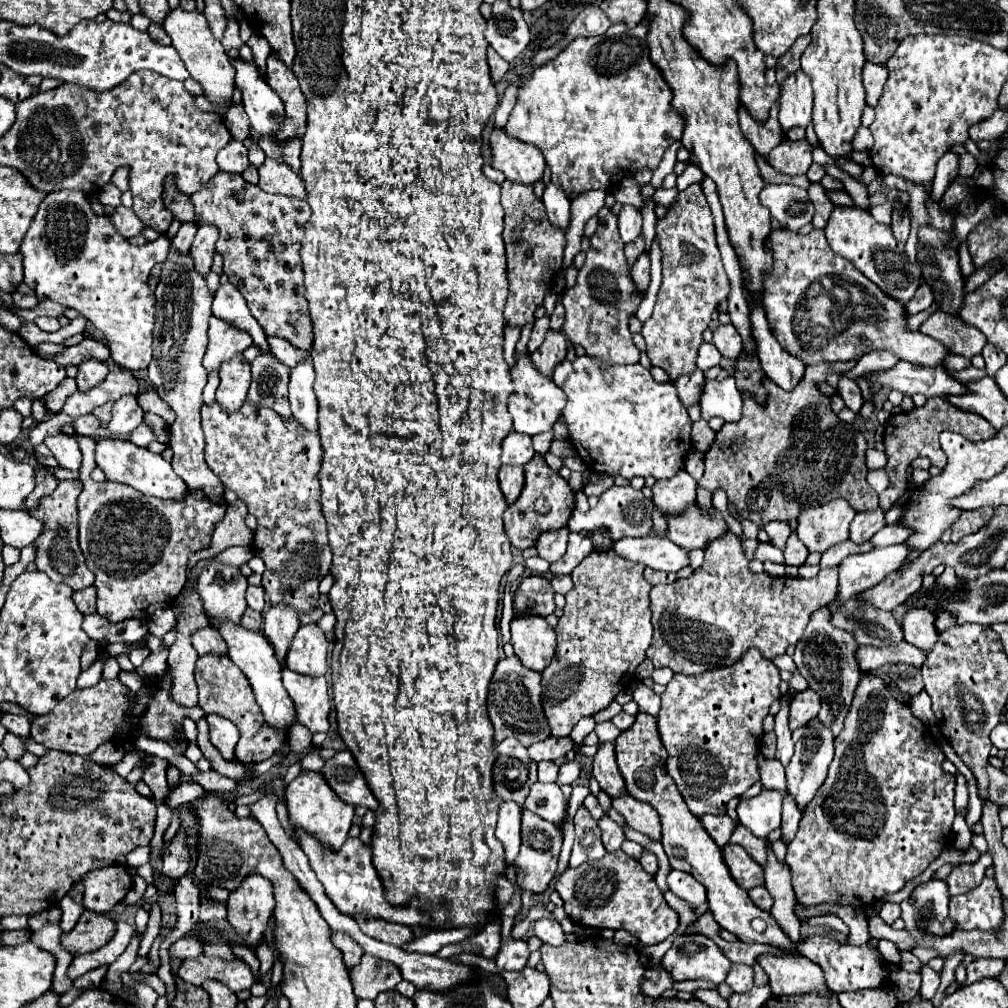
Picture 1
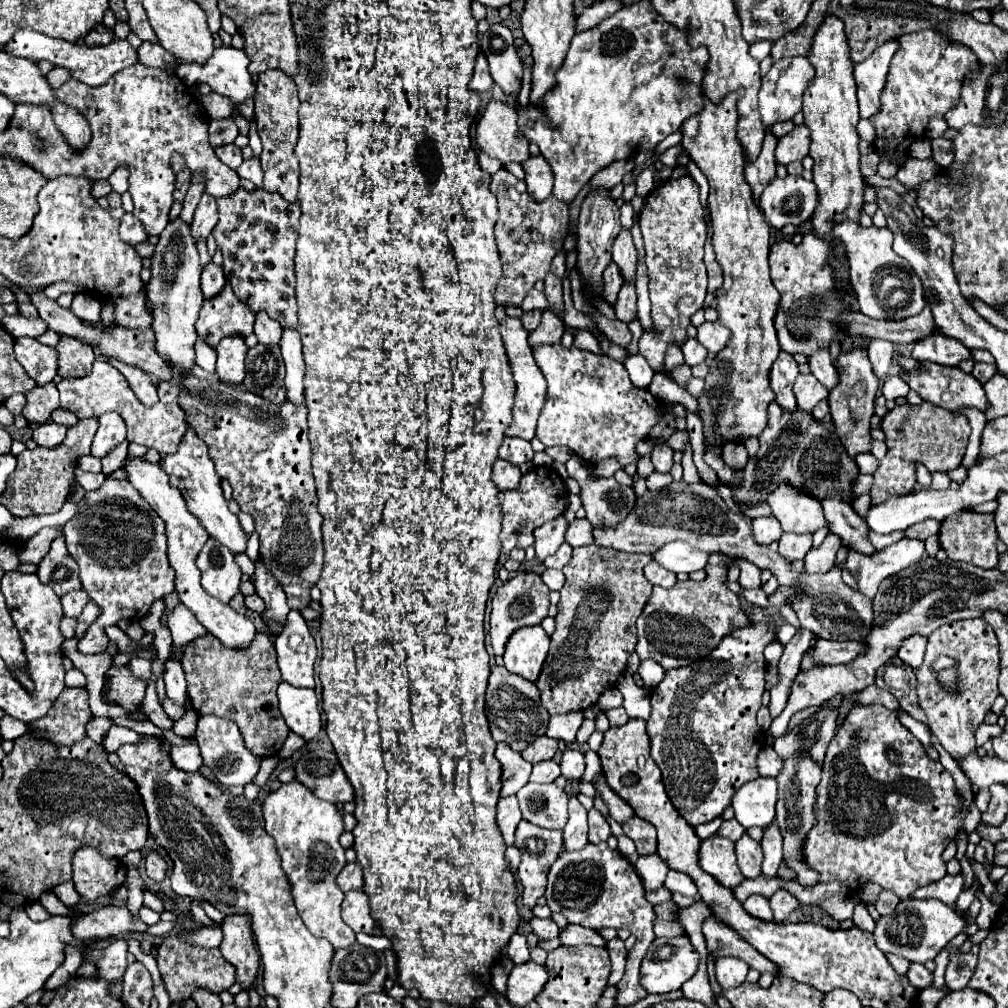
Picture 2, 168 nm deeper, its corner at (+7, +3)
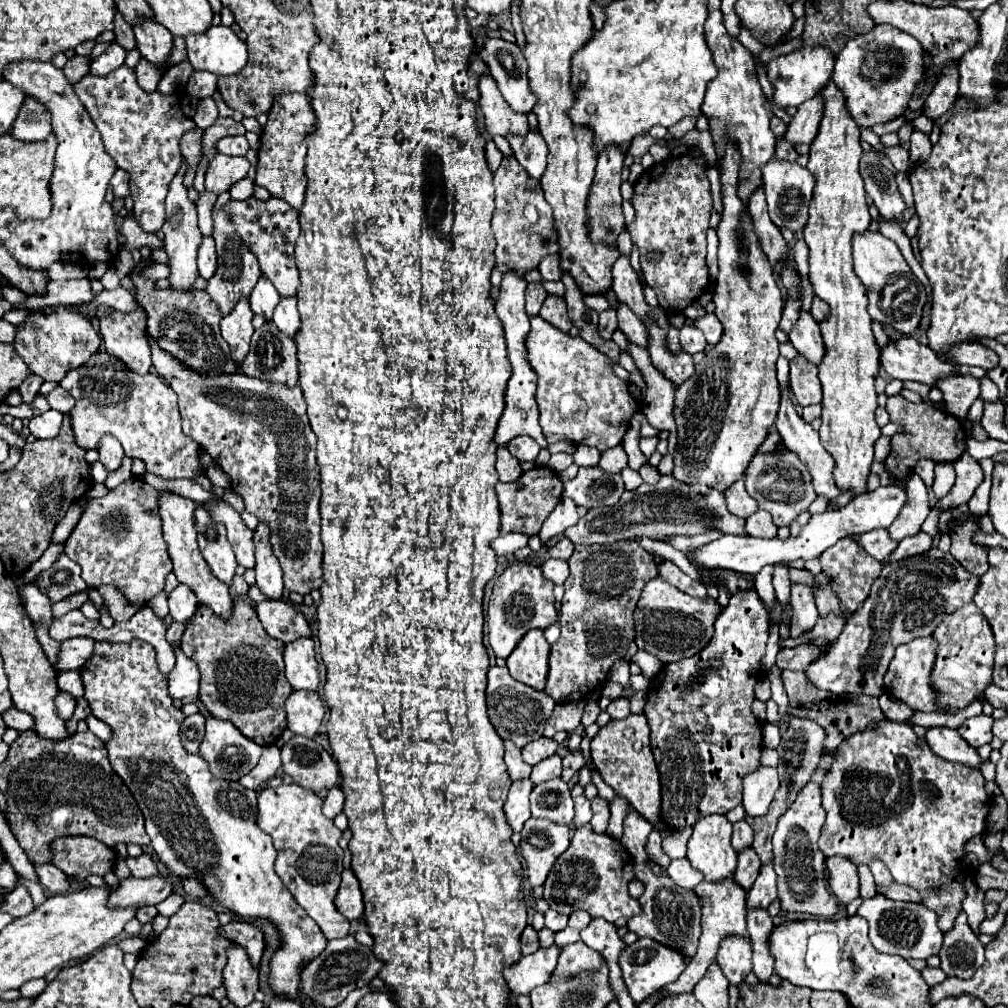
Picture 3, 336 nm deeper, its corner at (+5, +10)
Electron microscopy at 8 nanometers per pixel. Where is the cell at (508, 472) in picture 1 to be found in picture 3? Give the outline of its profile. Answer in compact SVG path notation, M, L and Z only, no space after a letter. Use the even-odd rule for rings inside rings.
M507 447L497 449L497 473L499 481L517 481L523 473L519 461L507 451Z

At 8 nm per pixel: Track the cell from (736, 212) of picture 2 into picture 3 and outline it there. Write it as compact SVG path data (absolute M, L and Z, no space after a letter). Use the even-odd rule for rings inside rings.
M727 145L727 157L723 159L719 173L721 173L721 187L723 187L723 215L717 227L719 275L715 281L713 303L715 303L715 315L723 325L723 337L705 355L705 359L695 365L693 377L689 377L685 383L677 387L675 409L673 409L673 417L677 423L677 451L673 455L675 467L671 475L681 483L691 485L693 493L703 495L703 497L707 495L709 489L717 489L723 493L729 485L733 485L745 473L749 461L757 453L757 447L765 441L771 425L775 423L777 409L779 409L779 381L775 375L775 363L779 357L779 341L775 339L775 329L779 327L779 321L781 321L783 299L777 289L773 271L767 265L767 257L763 257L763 251L759 249L757 237L751 229L751 219L747 217L747 205L743 205L743 201L739 201L737 197L739 151L733 145ZM737 227L743 227L743 249L747 249L749 277L743 275L741 269L737 269L737 261L739 261Z

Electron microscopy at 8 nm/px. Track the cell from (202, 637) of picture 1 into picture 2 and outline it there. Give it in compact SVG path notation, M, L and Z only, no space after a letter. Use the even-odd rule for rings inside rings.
M179 604L171 614L169 614L169 630L173 636L173 642L179 646L187 646L195 638L201 638L207 634L207 628L185 608Z

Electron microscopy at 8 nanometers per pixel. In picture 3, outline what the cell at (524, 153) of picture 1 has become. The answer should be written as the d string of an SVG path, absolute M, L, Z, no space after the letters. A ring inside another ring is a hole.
M483 75L479 79L479 91L481 91L479 105L483 109L485 125L487 125L487 131L491 135L503 135L505 137L507 133L523 135L529 131L527 115L515 113L507 105L507 101L503 99L503 95L501 95L501 91L499 91L499 87L491 75Z

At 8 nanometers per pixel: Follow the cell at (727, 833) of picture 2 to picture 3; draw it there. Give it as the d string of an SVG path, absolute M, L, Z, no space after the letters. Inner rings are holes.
M737 821L733 825L733 839L731 839L731 845L735 851L745 851L747 847L751 847L753 843L753 829L751 825L747 825L747 821Z

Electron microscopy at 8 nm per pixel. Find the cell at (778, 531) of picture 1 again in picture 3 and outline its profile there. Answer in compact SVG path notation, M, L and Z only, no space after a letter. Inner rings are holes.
M757 509L751 517L747 517L745 521L745 533L749 537L763 537L763 539L771 539L777 537L777 527L771 521L771 515L763 509Z

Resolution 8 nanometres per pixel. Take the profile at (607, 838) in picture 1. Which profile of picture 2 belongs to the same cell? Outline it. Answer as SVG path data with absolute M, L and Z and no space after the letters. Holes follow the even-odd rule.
M595 808L589 810L589 842L599 844L605 842L609 836L611 836L611 828L607 820Z

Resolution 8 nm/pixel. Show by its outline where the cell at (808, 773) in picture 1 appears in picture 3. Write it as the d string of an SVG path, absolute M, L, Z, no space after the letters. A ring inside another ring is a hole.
M809 781L801 789L795 805L779 819L777 831L773 835L773 855L775 855L775 873L777 873L777 895L781 909L787 913L807 913L813 917L833 917L839 911L839 901L833 897L827 885L825 875L825 855L817 847L817 839L825 821L821 807L821 787L815 781Z

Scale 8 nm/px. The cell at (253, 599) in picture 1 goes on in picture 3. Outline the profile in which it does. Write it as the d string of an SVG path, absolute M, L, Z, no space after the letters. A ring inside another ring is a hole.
M267 599L263 603L257 603L255 609L259 613L259 621L261 621L263 629L271 637L275 637L283 643L291 643L301 637L311 637L307 619L303 617L301 611L297 611L289 603Z

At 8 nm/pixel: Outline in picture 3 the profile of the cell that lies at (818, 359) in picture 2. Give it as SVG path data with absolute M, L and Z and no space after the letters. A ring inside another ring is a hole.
M801 309L799 321L795 323L793 331L789 333L789 339L791 339L793 347L801 355L805 355L809 361L813 361L815 365L819 363L819 357L823 357L823 343L821 343L823 339L819 333L819 325L805 309Z

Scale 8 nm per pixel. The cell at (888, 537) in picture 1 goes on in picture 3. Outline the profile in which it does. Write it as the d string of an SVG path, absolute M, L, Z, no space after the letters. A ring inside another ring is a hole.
M963 453L959 461L955 461L955 472L956 480L950 494L937 502L941 511L967 503L975 489L983 483L983 471L979 463L969 457L969 453Z

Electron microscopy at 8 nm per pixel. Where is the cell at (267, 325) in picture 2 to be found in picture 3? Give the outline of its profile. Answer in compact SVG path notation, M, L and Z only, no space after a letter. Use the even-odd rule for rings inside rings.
M259 277L257 285L253 287L251 295L249 295L249 301L251 301L251 309L253 313L257 315L265 315L267 321L271 321L271 313L275 309L275 301L279 301L279 293L277 289L273 287L273 283L265 277Z

